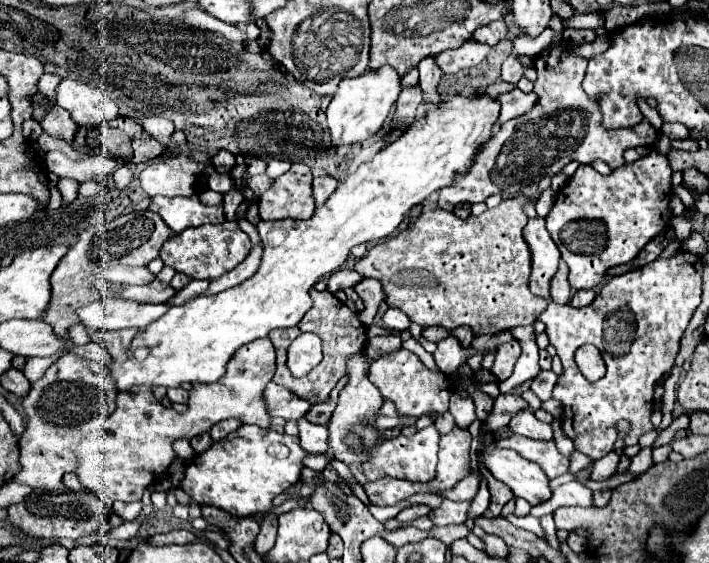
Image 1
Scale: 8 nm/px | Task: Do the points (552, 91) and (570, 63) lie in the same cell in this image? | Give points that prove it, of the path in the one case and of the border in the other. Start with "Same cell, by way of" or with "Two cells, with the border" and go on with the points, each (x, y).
Same cell, by way of (567, 81)

